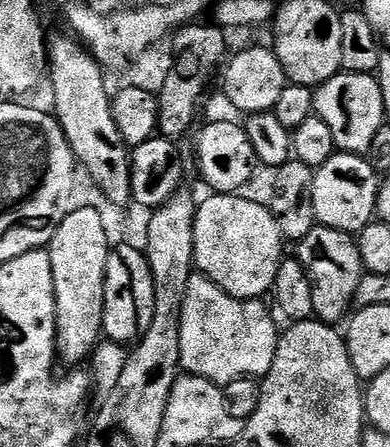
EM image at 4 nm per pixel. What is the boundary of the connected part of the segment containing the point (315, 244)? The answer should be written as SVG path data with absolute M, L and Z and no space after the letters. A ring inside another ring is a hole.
M315 224L314 229L297 242L296 249L298 262L304 271L308 271L308 279L312 283L314 317L319 321L338 323L342 316L345 318L351 312L356 287L360 287L360 279L364 275L357 240L339 229Z

